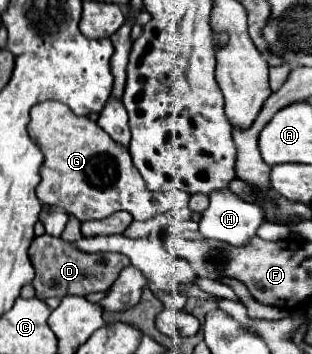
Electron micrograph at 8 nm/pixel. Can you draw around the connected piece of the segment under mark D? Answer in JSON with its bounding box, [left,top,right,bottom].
[29,235,129,301]

